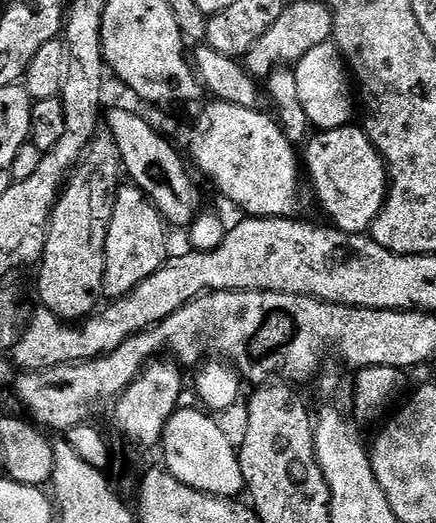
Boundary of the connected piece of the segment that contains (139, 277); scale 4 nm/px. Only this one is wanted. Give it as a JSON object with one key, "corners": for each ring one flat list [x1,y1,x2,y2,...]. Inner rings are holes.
{"corners":[[123,185,115,193,113,203,112,220,106,229,106,263,102,285,103,295,110,300,123,298,135,290,141,282,148,280,148,276,152,276,152,272,163,266,168,257,167,223,139,186]]}

